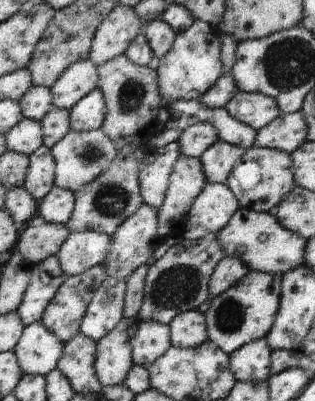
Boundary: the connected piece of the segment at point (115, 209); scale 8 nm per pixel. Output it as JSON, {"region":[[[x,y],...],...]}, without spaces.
{"region":[[[141,135],[126,141],[119,148],[116,158],[110,162],[108,170],[104,170],[92,182],[86,183],[86,186],[82,186],[80,190],[75,192],[72,216],[65,224],[70,232],[89,230],[113,237],[122,222],[130,218],[142,206],[139,181],[140,165],[148,156],[144,151]]]}

